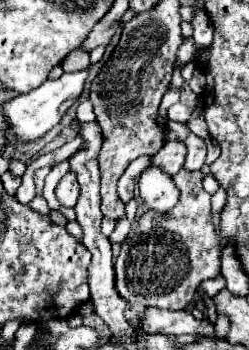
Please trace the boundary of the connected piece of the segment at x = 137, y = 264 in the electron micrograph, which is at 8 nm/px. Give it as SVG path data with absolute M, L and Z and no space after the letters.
M180 170L176 176L172 176L174 184L180 190L178 204L166 214L158 214L158 212L144 214L138 222L138 228L132 232L132 236L122 242L122 250L114 262L116 288L126 302L136 304L136 310L144 306L182 310L194 300L196 288L200 286L202 280L216 278L220 274L220 236L216 234L216 228L212 224L210 194L202 188L202 178L204 174L200 170L196 172Z

